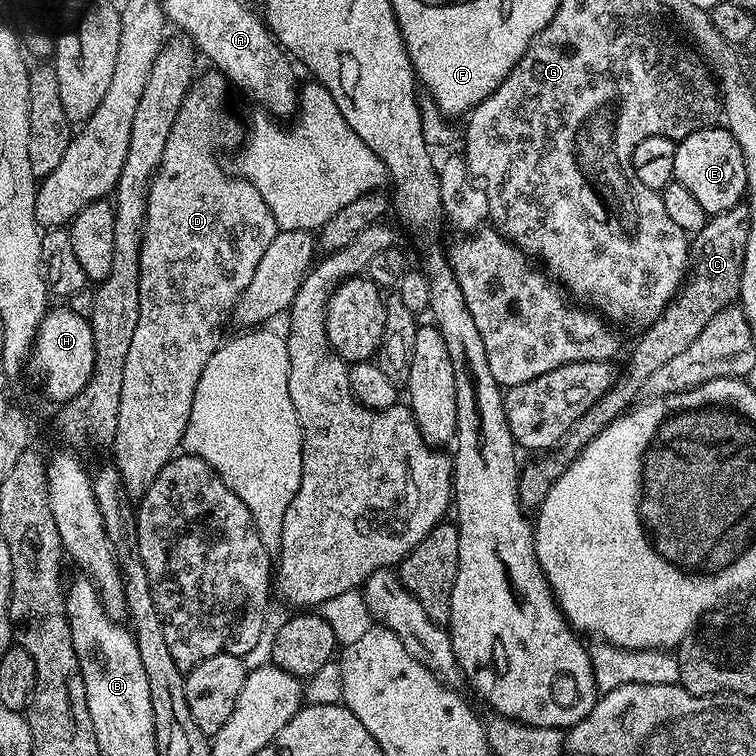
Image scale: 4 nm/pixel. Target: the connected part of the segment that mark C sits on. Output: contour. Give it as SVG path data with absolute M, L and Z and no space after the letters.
M744 204L711 215L706 226L693 235L688 275L676 297L664 308L664 313L639 333L640 341L633 346L632 357L628 360L628 376L621 375L613 388L602 394L602 398L598 398L598 402L586 414L582 414L574 426L570 426L558 445L559 451L570 451L572 454L581 452L609 422L624 415L637 399L635 396L641 395L646 378L650 378L654 370L659 370L665 362L670 362L670 358L682 354L682 350L686 350L686 346L690 346L690 342L694 342L694 338L706 330L706 322L710 322L714 314L733 307L739 301L748 237L749 216Z

